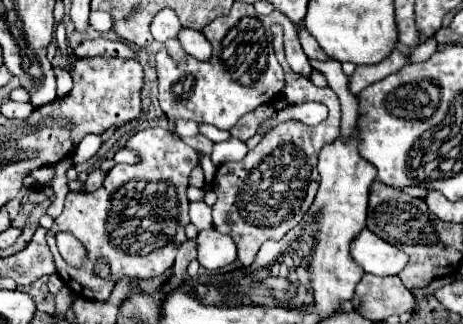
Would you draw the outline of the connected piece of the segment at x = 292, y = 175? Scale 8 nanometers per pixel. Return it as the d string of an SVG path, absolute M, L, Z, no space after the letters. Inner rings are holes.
M272 25L272 45L286 75L282 101L286 105L302 105L306 101L326 103L330 115L314 127L308 127L302 121L284 121L270 129L262 137L262 141L252 151L248 151L248 155L242 161L224 163L218 167L212 183L218 195L218 201L212 207L214 229L234 237L238 247L238 259L246 267L254 261L264 241L282 239L292 227L300 223L318 191L318 153L326 143L334 141L340 133L340 101L336 93L332 89L318 89L308 77L294 73L290 69L282 49L280 25ZM226 215L232 217L232 225L226 223Z

